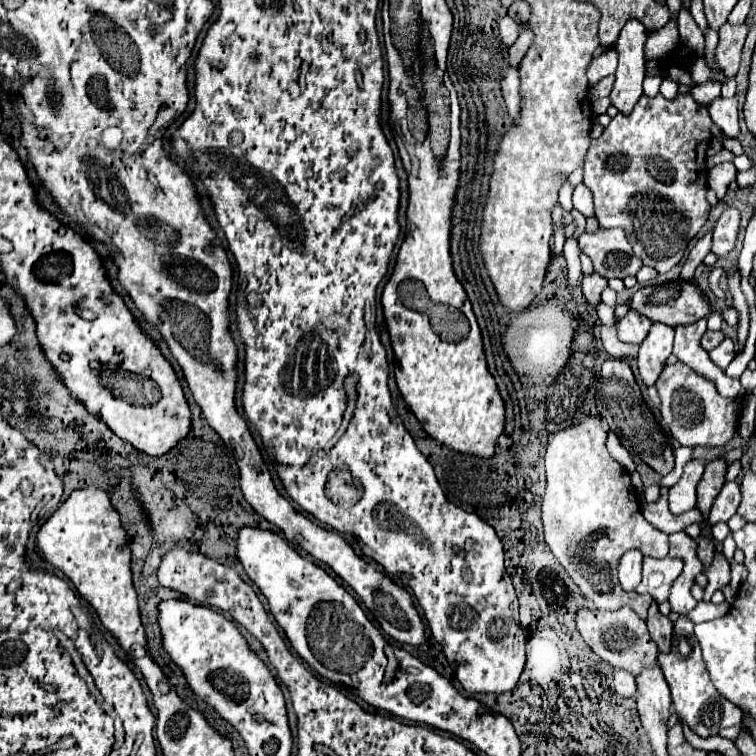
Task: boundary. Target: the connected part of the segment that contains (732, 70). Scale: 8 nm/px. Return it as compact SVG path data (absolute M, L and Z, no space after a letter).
M724 25L720 29L720 43L716 49L716 61L718 67L724 69L724 73L736 75L738 65L740 65L740 53L742 53L742 45L746 39L746 25Z

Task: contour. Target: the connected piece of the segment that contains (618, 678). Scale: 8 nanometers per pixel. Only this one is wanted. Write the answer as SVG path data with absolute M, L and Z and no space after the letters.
M622 669L614 671L614 689L620 697L632 697L632 699L638 697L638 691L636 691L636 685L634 685L634 675L626 673Z

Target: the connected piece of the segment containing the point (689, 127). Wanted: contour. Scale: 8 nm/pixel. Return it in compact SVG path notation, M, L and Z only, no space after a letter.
M660 93L656 97L642 95L630 115L618 113L604 129L602 137L590 141L590 149L584 157L582 181L594 195L594 215L598 223L606 229L622 227L634 247L634 253L644 265L654 267L658 273L666 273L680 263L688 241L708 219L706 149L712 139L712 125L714 121L708 105L696 103L690 93L678 93L674 99L664 99Z

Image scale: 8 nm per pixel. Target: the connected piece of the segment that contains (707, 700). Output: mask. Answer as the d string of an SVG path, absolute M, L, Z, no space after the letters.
M680 615L680 619L674 623L672 649L670 649L670 653L660 653L658 663L670 685L674 709L678 711L680 719L690 725L690 729L694 733L698 733L700 737L708 737L708 735L716 735L722 727L742 725L742 709L738 705L730 703L726 697L722 697L714 689L714 685L706 673L704 661L702 661L700 645L694 637L694 623L686 615Z

